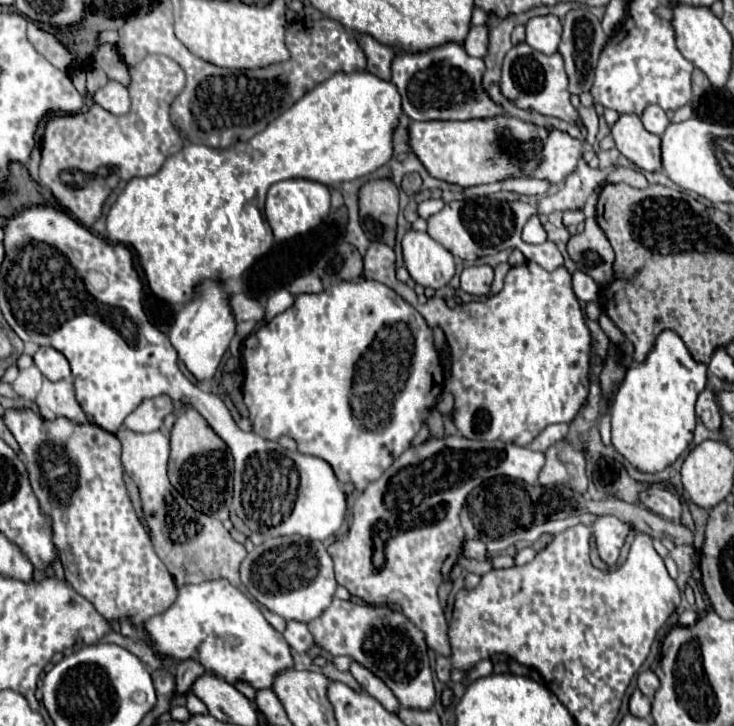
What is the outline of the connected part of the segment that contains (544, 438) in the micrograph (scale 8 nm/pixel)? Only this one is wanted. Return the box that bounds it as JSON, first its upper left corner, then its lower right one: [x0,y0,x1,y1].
[529,423,569,451]

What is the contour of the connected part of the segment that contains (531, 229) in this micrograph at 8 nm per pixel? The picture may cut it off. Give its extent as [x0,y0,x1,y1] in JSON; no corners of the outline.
[523,217,547,245]

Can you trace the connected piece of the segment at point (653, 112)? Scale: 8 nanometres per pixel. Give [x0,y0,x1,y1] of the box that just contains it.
[643,105,669,135]

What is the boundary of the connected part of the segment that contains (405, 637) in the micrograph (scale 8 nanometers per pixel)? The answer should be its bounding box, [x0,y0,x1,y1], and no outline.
[309,597,435,707]

